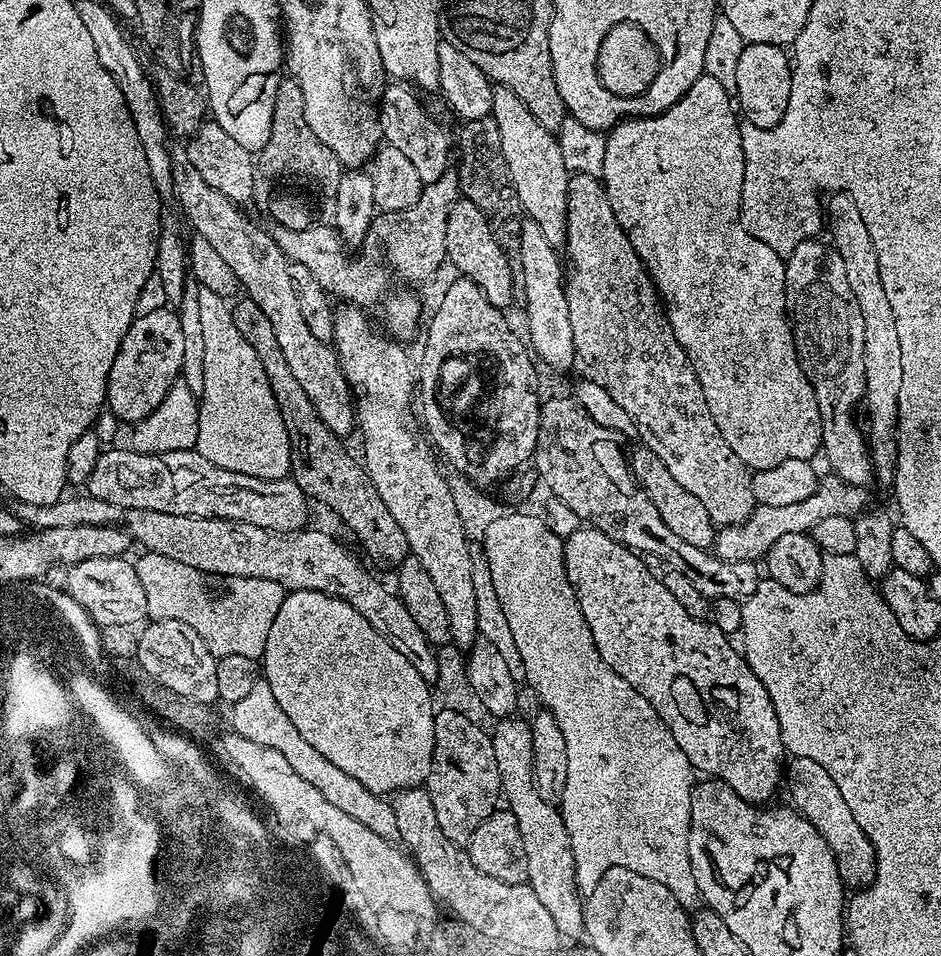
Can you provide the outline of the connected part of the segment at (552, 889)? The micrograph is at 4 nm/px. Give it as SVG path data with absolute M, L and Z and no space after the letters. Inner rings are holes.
M504 718L496 729L491 729L494 746L494 762L498 762L502 800L514 814L522 842L526 846L526 883L538 894L542 906L558 924L558 930L574 933L574 921L584 923L582 904L574 904L576 875L574 874L574 850L570 850L570 834L566 834L566 822L562 822L559 807L538 794L532 765L532 725L527 719Z

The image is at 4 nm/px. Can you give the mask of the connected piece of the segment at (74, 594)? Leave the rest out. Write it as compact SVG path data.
M118 556L90 558L67 569L64 588L68 596L101 629L134 622L145 613L144 591L138 582L135 567Z

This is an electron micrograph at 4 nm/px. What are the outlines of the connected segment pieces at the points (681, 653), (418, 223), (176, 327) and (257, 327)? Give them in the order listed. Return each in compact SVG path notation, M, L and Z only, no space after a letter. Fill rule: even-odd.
M591 526L577 528L574 534L570 534L564 540L564 565L568 581L576 591L576 600L580 603L580 609L586 618L586 626L594 638L594 646L598 650L598 654L602 654L606 666L610 666L623 680L630 682L630 686L634 686L638 690L638 694L642 694L642 698L646 698L646 702L650 702L650 706L654 706L654 710L660 715L662 722L670 730L670 734L674 734L674 742L678 742L682 754L686 754L686 758L692 763L693 769L697 773L705 772L705 777L722 781L726 786L730 786L730 790L734 790L734 794L738 794L749 802L771 801L768 799L771 798L776 783L781 783L784 774L786 753L778 726L778 714L774 710L774 702L770 702L770 694L766 694L766 686L762 686L758 674L754 674L754 670L750 670L741 649L737 645L735 648L724 637L725 629L707 619L692 616L684 609L682 602L678 602L678 598L674 598L674 594L670 594L670 590L666 590L663 579L659 575L652 576L651 570L643 562L645 563L637 553L626 547L625 544L620 544L605 532L600 532Z
M450 170L438 178L438 182L424 185L420 201L401 212L393 212L387 217L384 232L370 231L364 235L364 243L359 249L360 256L347 256L346 245L340 239L331 223L313 222L308 229L288 230L279 226L271 229L272 238L291 263L306 266L314 274L314 282L322 286L329 297L340 299L365 310L371 304L379 305L385 299L384 275L388 268L384 265L384 247L392 255L392 260L413 280L420 284L428 280L446 260L446 218L450 218L450 206L461 199L460 177Z
M165 306L154 310L154 314L137 316L130 330L126 330L126 338L122 338L114 366L110 366L107 411L125 420L128 426L134 426L158 410L158 402L162 402L172 385L177 383L183 349L180 317L171 307Z
M247 298L237 299L232 304L232 317L242 338L246 338L246 342L250 342L250 347L254 349L254 354L258 354L258 362L262 362L262 370L266 370L270 390L282 414L284 429L288 432L288 441L292 447L290 479L300 487L305 496L317 496L356 535L365 554L378 567L399 569L400 563L410 554L406 534L402 534L402 526L394 522L394 514L390 514L390 510L386 510L386 502L378 498L378 490L374 490L374 486L368 481L357 457L355 460L344 449L345 443L318 418L314 404L310 402L310 398L306 398L302 386L298 386L286 363L286 357L282 355L282 346L278 346L274 326L270 326L261 308Z

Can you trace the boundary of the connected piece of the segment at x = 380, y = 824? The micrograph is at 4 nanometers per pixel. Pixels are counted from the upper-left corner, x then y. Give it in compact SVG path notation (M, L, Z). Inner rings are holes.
M257 679L256 685L250 689L250 694L246 694L242 702L231 705L230 712L232 712L231 731L235 735L250 738L250 742L258 742L282 754L282 758L290 762L294 774L298 774L302 782L310 782L310 786L314 786L318 794L326 796L332 805L338 806L342 814L350 814L350 818L362 822L362 826L366 826L384 840L392 840L396 836L396 823L391 803L377 793L366 790L356 778L350 778L346 770L338 770L334 762L322 758L322 754L318 754L318 750L314 750L314 746L310 746L310 742L306 742L302 734L298 734L294 722L286 718L282 706L278 706L274 693L264 679Z

